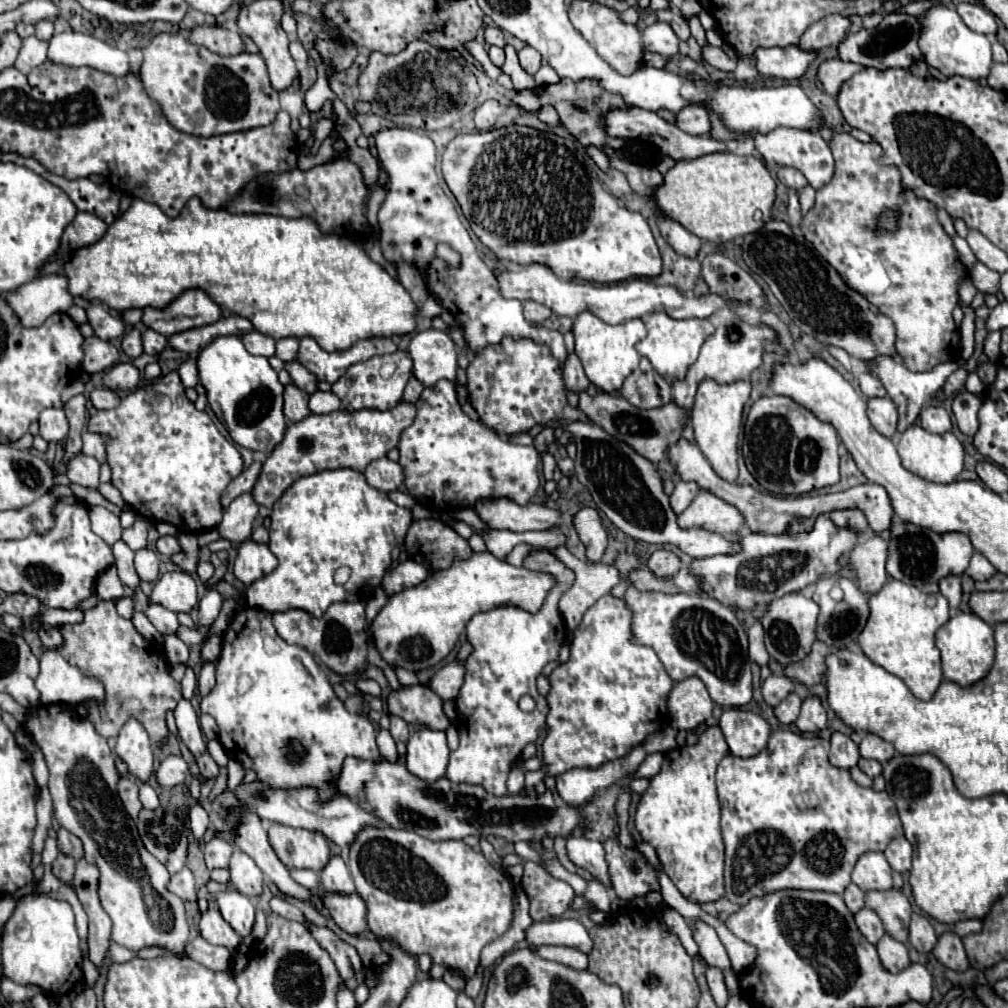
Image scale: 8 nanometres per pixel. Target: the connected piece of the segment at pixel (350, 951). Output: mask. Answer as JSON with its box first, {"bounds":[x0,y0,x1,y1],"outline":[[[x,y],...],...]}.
{"bounds":[307,924,363,980],"outline":[[[307,924],[307,926],[313,930],[315,940],[329,952],[329,956],[333,958],[339,974],[345,980],[357,976],[363,970],[363,960],[351,944],[343,942],[335,932],[331,932],[323,926],[315,926],[315,924]]]}

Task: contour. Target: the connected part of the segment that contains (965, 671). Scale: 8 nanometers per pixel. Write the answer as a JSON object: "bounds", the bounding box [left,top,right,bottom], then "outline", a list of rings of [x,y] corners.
{"bounds":[937,612,995,688],"outline":[[[967,612],[955,614],[945,626],[939,628],[937,646],[941,650],[943,676],[949,682],[955,682],[963,688],[983,680],[989,674],[989,668],[993,666],[993,656],[995,656],[993,628],[987,622],[983,622],[979,616],[973,616]]]}

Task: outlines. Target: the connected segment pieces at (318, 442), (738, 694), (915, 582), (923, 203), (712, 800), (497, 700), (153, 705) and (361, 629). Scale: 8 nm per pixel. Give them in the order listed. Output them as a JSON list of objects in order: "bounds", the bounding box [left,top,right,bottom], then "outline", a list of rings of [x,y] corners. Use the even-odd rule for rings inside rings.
[{"bounds":[251,402,415,508],"outline":[[[399,402],[395,408],[385,412],[337,410],[329,414],[309,414],[307,418],[287,426],[281,444],[277,444],[275,450],[267,456],[261,474],[251,490],[251,496],[259,506],[273,508],[273,504],[281,498],[281,494],[303,476],[339,468],[365,472],[371,460],[383,458],[391,448],[397,446],[401,432],[409,428],[413,420],[415,420],[415,406],[407,402]]]},{"bounds":[625,586,751,708],"outline":[[[629,586],[625,602],[633,610],[633,634],[635,642],[651,646],[669,676],[675,682],[687,676],[699,676],[711,700],[719,706],[741,708],[751,702],[751,658],[747,650],[747,632],[739,624],[733,608],[721,604],[715,598],[699,598],[695,594],[663,594],[663,592],[639,592]]]},{"bounds":[887,516,973,588],"outline":[[[893,516],[891,520],[891,528],[889,528],[889,558],[887,558],[887,572],[899,580],[905,582],[909,586],[921,588],[923,584],[929,582],[939,582],[945,576],[959,576],[967,570],[971,554],[973,554],[973,544],[969,540],[967,534],[963,532],[947,532],[947,534],[937,534],[929,528],[921,528],[915,526],[911,522],[905,522],[897,516]]]},{"bounds":[801,132,967,372],"outline":[[[839,132],[839,134],[833,134],[829,148],[835,158],[835,172],[831,182],[816,191],[815,206],[803,216],[801,234],[831,264],[833,264],[833,250],[841,250],[841,244],[853,242],[853,264],[843,264],[845,270],[841,278],[851,290],[859,292],[867,300],[869,296],[873,296],[875,300],[871,304],[877,306],[881,314],[893,320],[895,350],[901,362],[909,370],[915,370],[915,372],[929,370],[941,362],[957,360],[961,354],[961,348],[957,348],[959,332],[953,320],[953,310],[959,302],[959,286],[967,280],[967,268],[959,260],[957,250],[951,242],[951,236],[939,224],[937,208],[929,200],[919,198],[911,188],[903,186],[901,172],[897,170],[897,166],[879,164],[879,158],[883,156],[883,148],[875,140],[859,142],[851,134]],[[887,210],[897,212],[895,230],[879,228],[881,212],[887,212]]]},{"bounds":[635,726,729,904],"outline":[[[709,726],[705,732],[699,734],[697,742],[693,746],[681,746],[671,752],[687,752],[687,758],[673,758],[671,754],[665,764],[661,766],[659,774],[655,774],[649,780],[649,788],[641,794],[637,812],[635,812],[635,828],[641,834],[645,842],[649,842],[657,854],[659,860],[665,864],[667,876],[673,880],[673,884],[679,888],[679,892],[695,902],[695,904],[705,904],[705,902],[717,902],[725,894],[723,886],[723,840],[719,832],[719,800],[717,800],[717,790],[715,790],[715,768],[721,762],[723,756],[729,754],[729,746],[723,738],[723,732],[719,726]],[[715,850],[717,856],[713,860],[709,858],[709,852]]]},{"bounds":[445,548,575,796],"outline":[[[545,548],[531,550],[523,560],[523,568],[551,574],[555,584],[537,614],[515,606],[497,606],[487,612],[479,612],[469,620],[467,638],[473,644],[473,654],[465,660],[465,682],[455,698],[461,742],[459,748],[451,752],[445,770],[447,780],[455,784],[479,784],[495,796],[509,794],[505,782],[513,762],[521,756],[525,744],[535,742],[539,732],[545,730],[547,700],[537,692],[535,680],[549,660],[557,660],[559,648],[565,642],[567,628],[557,604],[563,592],[575,582],[573,570]],[[525,694],[535,700],[533,712],[523,712],[517,704]]]},{"bounds":[57,600,181,748],"outline":[[[101,600],[95,608],[89,608],[89,610],[83,610],[83,622],[77,622],[77,624],[63,624],[59,626],[61,630],[61,636],[63,636],[63,644],[57,646],[57,652],[71,664],[71,666],[77,666],[83,674],[99,680],[103,686],[105,686],[105,700],[97,702],[97,700],[89,700],[89,702],[83,702],[81,706],[87,708],[87,718],[89,722],[95,726],[95,730],[105,736],[105,738],[115,738],[121,730],[121,726],[129,720],[129,718],[135,718],[139,720],[151,742],[157,744],[159,748],[167,746],[169,744],[169,728],[167,728],[167,722],[165,722],[165,716],[167,712],[173,712],[177,708],[177,702],[181,700],[181,684],[177,680],[171,678],[169,674],[169,662],[167,662],[167,656],[159,650],[159,648],[153,648],[133,626],[131,620],[127,618],[121,618],[117,612],[115,612],[115,602],[105,602]]]},{"bounds":[273,602,367,674],"outline":[[[361,602],[331,604],[321,618],[311,616],[305,610],[287,610],[273,614],[273,626],[279,636],[295,646],[301,646],[315,654],[325,666],[337,674],[353,674],[367,664],[367,640],[365,640],[365,606]]]}]

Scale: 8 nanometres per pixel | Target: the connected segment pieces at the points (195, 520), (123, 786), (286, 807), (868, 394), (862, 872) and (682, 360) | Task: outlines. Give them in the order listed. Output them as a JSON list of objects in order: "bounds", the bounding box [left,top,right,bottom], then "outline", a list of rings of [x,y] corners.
[{"bounds":[89,372,243,534],"outline":[[[169,372],[157,378],[151,386],[137,388],[121,396],[117,408],[109,410],[109,418],[89,418],[89,432],[109,436],[107,462],[111,466],[111,484],[121,492],[123,500],[133,512],[153,522],[167,522],[183,532],[199,534],[215,528],[221,522],[221,494],[227,484],[241,474],[243,460],[239,450],[217,430],[205,412],[197,412],[187,400],[183,384],[177,372]]]},{"bounds":[117,778,143,820],"outline":[[[121,778],[117,790],[119,790],[119,798],[121,798],[127,814],[135,820],[139,810],[143,808],[141,802],[139,802],[139,786],[137,786],[137,782],[133,782],[129,778]]]},{"bounds":[235,782,389,846],"outline":[[[251,782],[251,784],[241,784],[235,794],[239,796],[239,800],[255,814],[259,814],[265,820],[271,822],[279,822],[279,824],[287,824],[287,826],[299,826],[299,828],[309,828],[315,832],[325,834],[331,842],[339,844],[339,846],[347,846],[351,844],[357,834],[363,828],[389,828],[387,822],[383,822],[379,816],[363,810],[359,804],[355,804],[353,800],[349,800],[347,796],[335,796],[331,802],[321,804],[317,800],[317,792],[313,792],[313,788],[301,788],[301,790],[271,790],[265,788],[261,782]]]},{"bounds":[859,372,887,398],"outline":[[[867,372],[859,376],[859,384],[861,384],[861,392],[865,394],[865,398],[883,398],[883,396],[887,396],[883,384]]]},{"bounds":[853,852,893,890],"outline":[[[865,852],[855,868],[853,868],[853,882],[863,890],[889,890],[893,888],[893,870],[889,868],[883,852]]]},{"bounds":[635,312,715,382],"outline":[[[653,312],[645,318],[647,326],[647,336],[635,344],[637,352],[641,356],[647,356],[653,364],[653,368],[669,382],[675,378],[683,378],[687,368],[697,360],[705,340],[715,332],[713,324],[709,320],[699,320],[699,318],[689,318],[689,320],[675,320],[667,316],[665,312]]]}]

